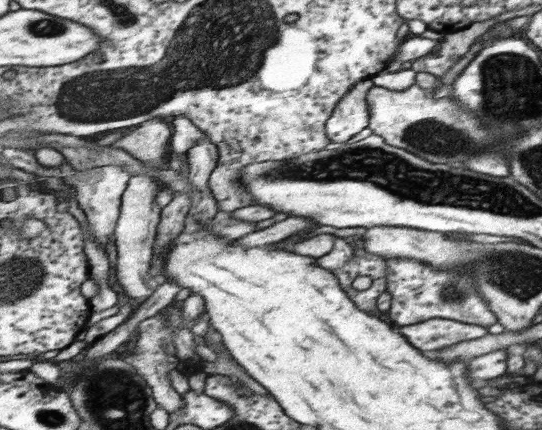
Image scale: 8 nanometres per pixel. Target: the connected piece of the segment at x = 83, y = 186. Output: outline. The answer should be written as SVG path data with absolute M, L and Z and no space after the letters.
M64 164L60 168L50 168L48 174L54 176L54 178L62 176L68 184L78 188L76 200L86 214L87 226L90 227L96 241L100 241L100 245L105 249L108 239L115 238L117 222L121 215L123 194L126 192L129 180L132 177L130 172L126 172L124 166L118 165L108 165L84 171L68 166L68 170L66 170L66 164Z

